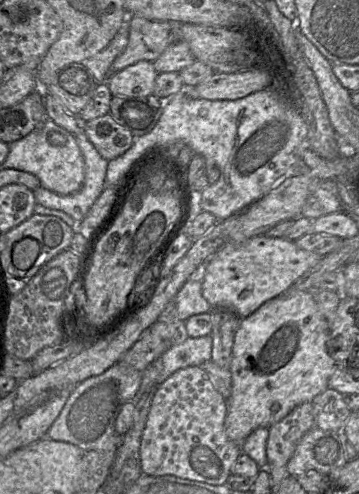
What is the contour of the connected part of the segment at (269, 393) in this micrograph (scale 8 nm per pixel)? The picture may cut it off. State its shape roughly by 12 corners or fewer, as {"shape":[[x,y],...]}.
{"shape":[[288,289],[241,318],[225,430],[241,444],[329,388],[329,322]]}

